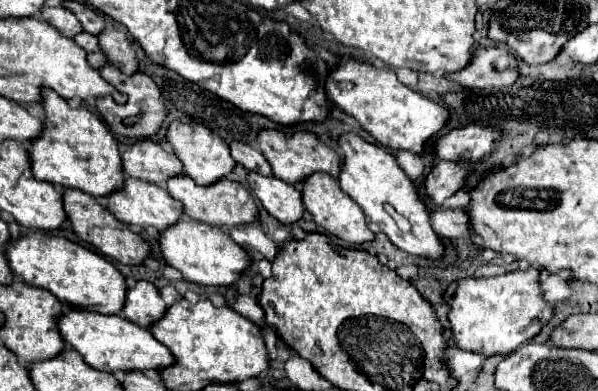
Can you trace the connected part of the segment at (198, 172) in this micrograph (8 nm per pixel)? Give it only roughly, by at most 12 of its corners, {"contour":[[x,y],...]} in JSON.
{"contour":[[171,122],[167,142],[209,186],[233,172],[229,144],[203,124]]}

